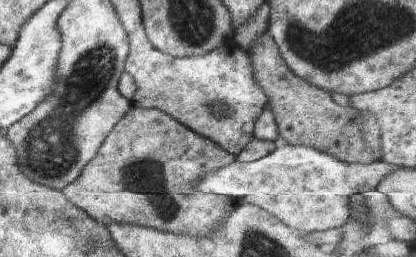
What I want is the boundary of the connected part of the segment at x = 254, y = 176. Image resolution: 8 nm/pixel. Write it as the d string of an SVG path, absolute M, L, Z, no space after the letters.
M283 143L271 153L249 163L235 163L217 169L197 183L201 193L213 193L239 201L240 205L254 204L273 213L277 219L288 225L295 225L300 233L340 229L351 216L351 197L357 193L375 189L389 173L399 165L385 161L374 161L369 165L343 163L313 147Z

